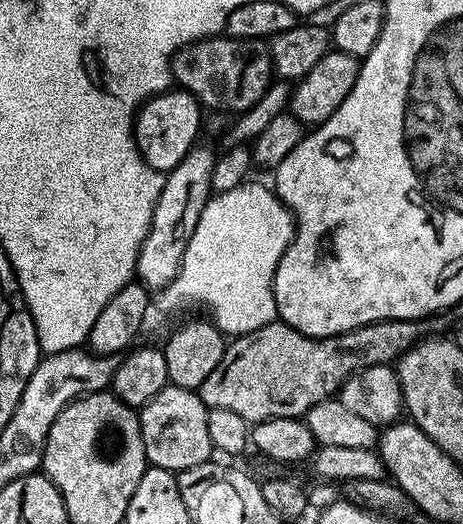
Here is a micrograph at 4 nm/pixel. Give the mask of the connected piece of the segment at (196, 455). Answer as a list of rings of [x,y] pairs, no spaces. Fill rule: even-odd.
[[[169,385],[145,406],[139,407],[142,444],[151,465],[179,472],[209,461],[214,451],[210,440],[209,409],[195,390]]]

